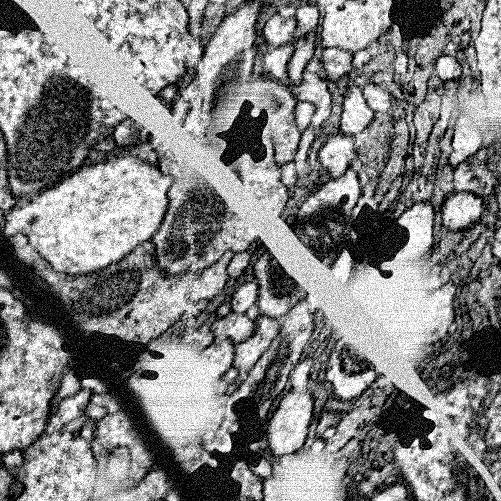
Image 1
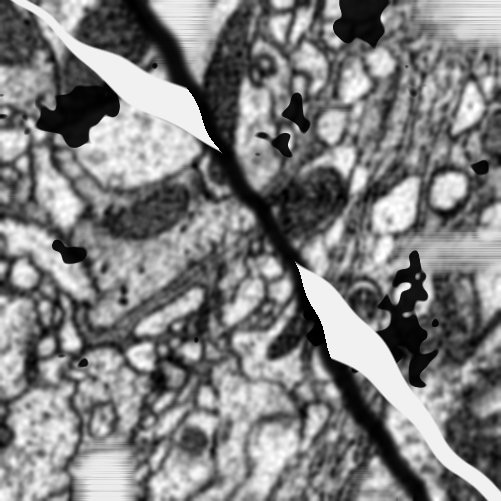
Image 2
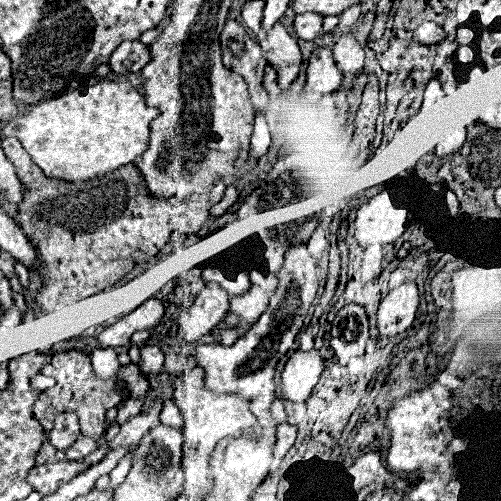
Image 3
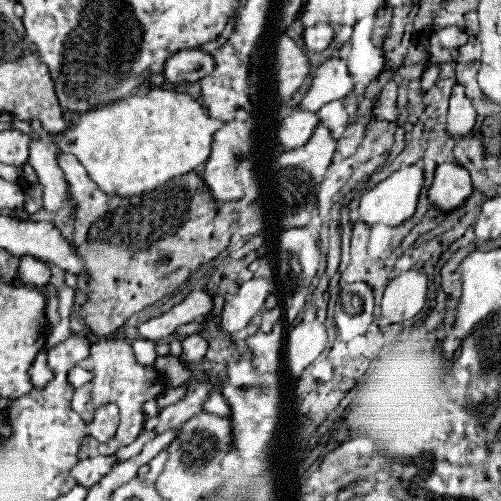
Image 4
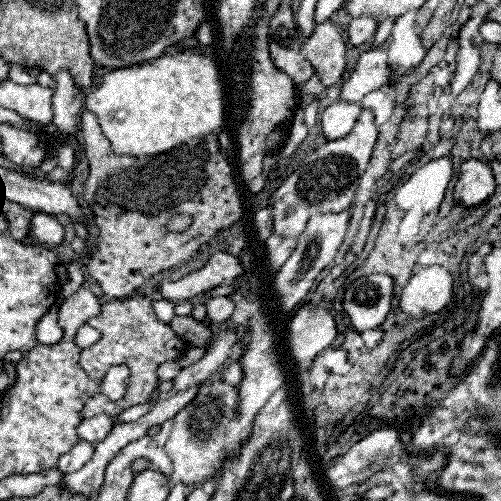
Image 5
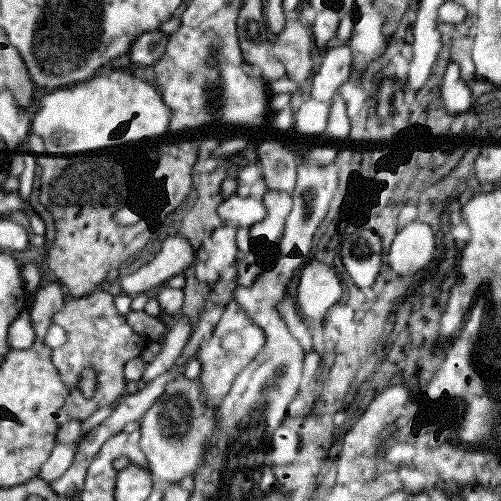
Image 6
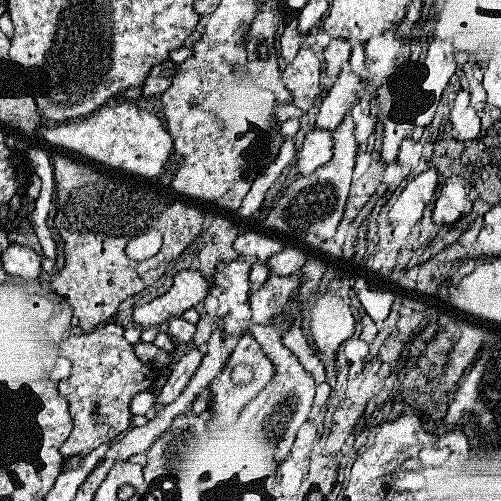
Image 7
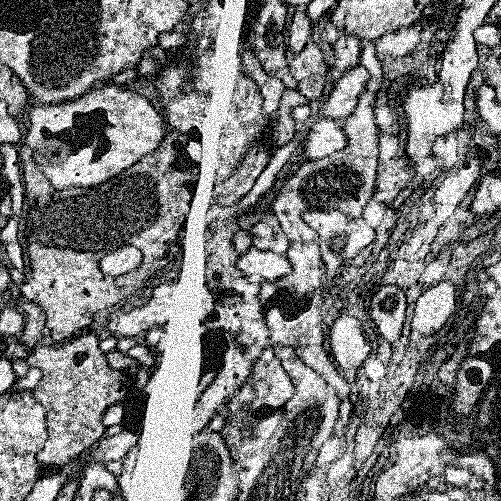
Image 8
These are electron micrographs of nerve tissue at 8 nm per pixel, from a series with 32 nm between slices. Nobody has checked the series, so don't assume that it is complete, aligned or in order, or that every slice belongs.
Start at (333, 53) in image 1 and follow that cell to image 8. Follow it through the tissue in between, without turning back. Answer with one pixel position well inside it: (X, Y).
(348, 49)

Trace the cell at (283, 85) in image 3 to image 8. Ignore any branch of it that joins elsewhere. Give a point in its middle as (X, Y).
(309, 68)

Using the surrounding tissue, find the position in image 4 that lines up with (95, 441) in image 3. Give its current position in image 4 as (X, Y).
(137, 432)

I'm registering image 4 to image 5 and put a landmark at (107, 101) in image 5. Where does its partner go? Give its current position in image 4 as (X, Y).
(83, 142)

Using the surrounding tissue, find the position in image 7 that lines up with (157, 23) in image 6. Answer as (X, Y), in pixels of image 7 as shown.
(167, 55)

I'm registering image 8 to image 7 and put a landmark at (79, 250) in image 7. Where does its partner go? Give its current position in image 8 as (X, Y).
(51, 264)

